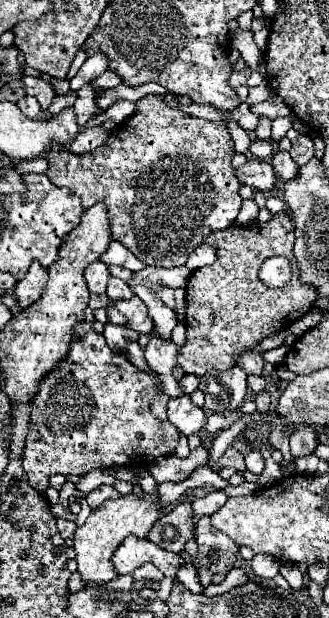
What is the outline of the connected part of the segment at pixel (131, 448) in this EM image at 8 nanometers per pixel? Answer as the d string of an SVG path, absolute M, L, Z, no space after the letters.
M78 323L72 337L72 353L68 359L40 383L40 395L32 403L32 419L28 427L26 447L24 447L24 471L32 481L36 491L44 493L50 485L50 475L84 475L92 469L108 467L140 467L150 465L154 459L172 455L178 445L178 431L168 421L158 421L150 413L150 403L154 399L154 377L132 365L126 353L112 351L104 335L96 333L90 323Z

